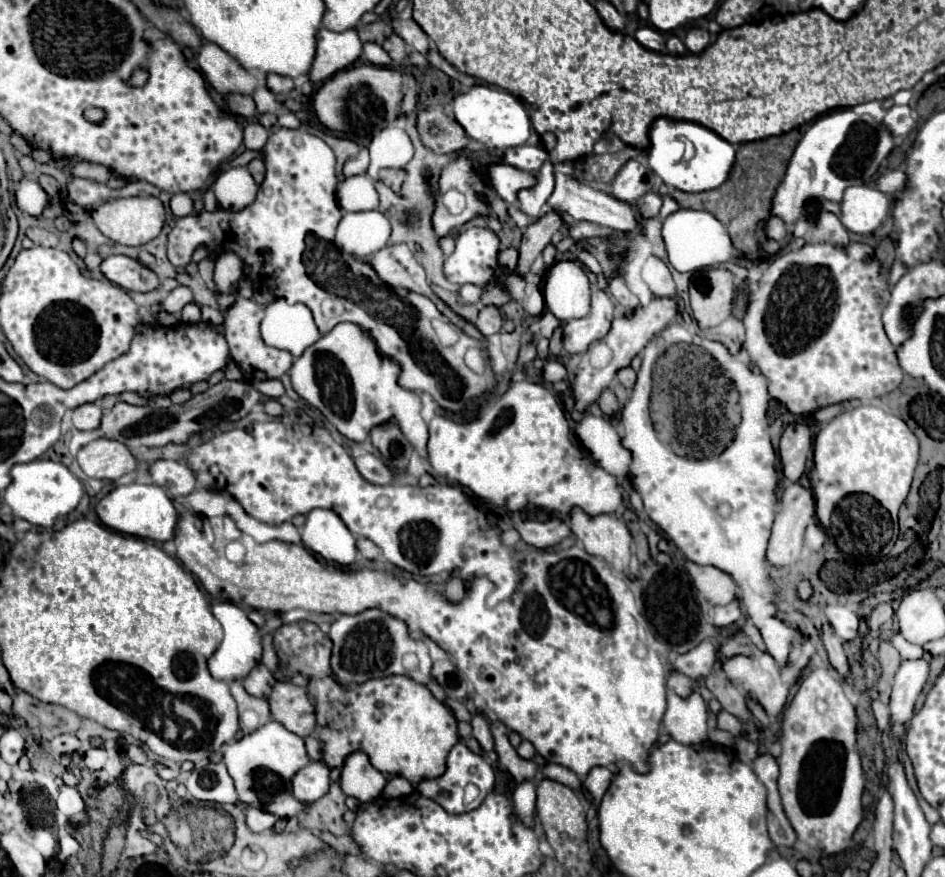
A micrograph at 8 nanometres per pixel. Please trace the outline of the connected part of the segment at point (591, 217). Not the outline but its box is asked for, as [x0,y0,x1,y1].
[549,173,637,231]

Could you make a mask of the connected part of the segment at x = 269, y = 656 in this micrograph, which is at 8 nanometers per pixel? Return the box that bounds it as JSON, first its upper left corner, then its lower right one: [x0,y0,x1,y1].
[263,635,277,671]

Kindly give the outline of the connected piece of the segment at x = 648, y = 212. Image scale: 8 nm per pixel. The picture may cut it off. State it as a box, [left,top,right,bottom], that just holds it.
[639,193,661,219]

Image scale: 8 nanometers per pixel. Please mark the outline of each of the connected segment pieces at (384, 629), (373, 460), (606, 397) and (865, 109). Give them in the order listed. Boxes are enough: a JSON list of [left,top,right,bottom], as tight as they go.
[[331,609,431,683],[355,453,393,485],[599,389,619,415],[852,101,886,123]]

